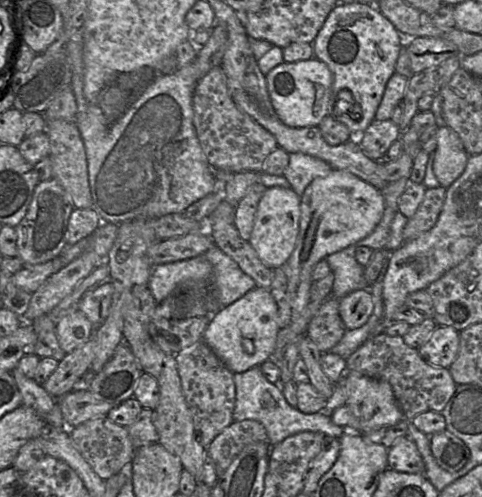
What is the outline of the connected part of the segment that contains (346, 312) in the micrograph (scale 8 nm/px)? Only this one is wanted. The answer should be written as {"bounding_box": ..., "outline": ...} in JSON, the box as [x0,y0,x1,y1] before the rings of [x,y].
{"bounding_box":[339,289,374,329],"outline":[[[368,289],[350,292],[339,300],[339,314],[346,329],[363,326],[372,315],[374,303]]]}

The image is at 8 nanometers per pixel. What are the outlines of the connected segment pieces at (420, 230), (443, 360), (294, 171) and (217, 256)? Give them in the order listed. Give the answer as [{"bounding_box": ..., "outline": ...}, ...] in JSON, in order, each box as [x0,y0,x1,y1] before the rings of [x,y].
[{"bounding_box":[403,188,447,241],"outline":[[[427,188],[424,199],[417,208],[415,214],[408,218],[403,230],[403,238],[406,241],[417,238],[436,224],[443,209],[447,188]]]},{"bounding_box":[419,326,459,368],"outline":[[[439,326],[419,349],[419,354],[426,362],[435,367],[449,368],[459,351],[459,334],[452,326]]]},{"bounding_box":[283,153,333,196],"outline":[[[289,153],[289,164],[283,177],[289,181],[296,194],[302,196],[315,178],[327,176],[333,170],[332,166],[317,157],[303,153]]]},{"bounding_box":[204,243,256,307],"outline":[[[214,243],[204,254],[214,271],[221,307],[227,307],[256,287],[255,281]]]}]

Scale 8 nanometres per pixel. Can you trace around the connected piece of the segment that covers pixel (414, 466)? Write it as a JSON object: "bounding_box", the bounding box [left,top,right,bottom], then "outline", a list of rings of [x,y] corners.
{"bounding_box":[388,437,426,474],"outline":[[[407,437],[398,439],[388,450],[388,468],[405,473],[425,474],[426,467],[417,445]]]}

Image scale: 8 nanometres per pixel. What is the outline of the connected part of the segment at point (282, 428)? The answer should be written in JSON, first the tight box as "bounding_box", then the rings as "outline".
{"bounding_box":[234,366,344,446],"outline":[[[260,366],[245,372],[234,373],[234,382],[236,387],[234,421],[256,420],[262,423],[267,430],[270,446],[275,446],[285,438],[304,431],[321,432],[329,438],[340,438],[344,433],[344,428],[334,424],[331,416],[321,412],[305,414],[297,407],[292,407],[285,399],[282,391],[265,378]]]}

